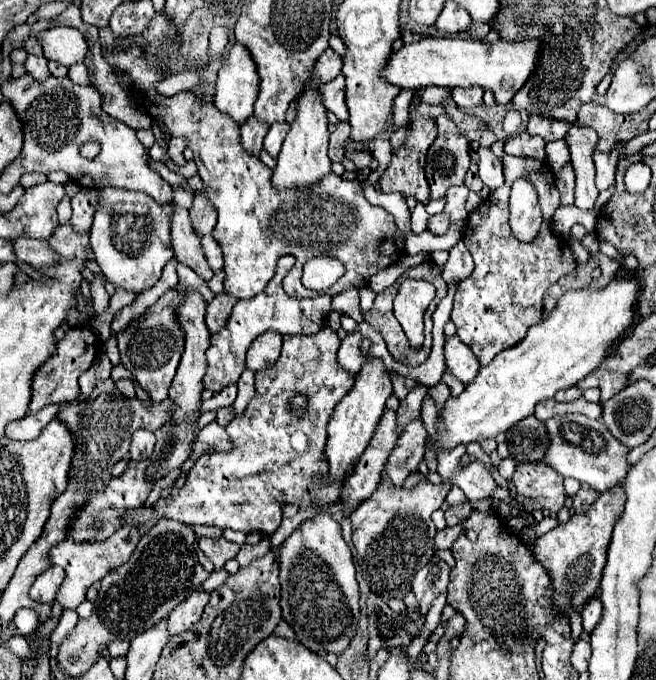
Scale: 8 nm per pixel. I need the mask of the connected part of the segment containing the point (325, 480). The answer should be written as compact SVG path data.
M373 360L373 362L365 364L363 372L357 374L353 388L337 404L337 408L335 408L329 424L327 424L329 438L327 438L327 446L325 446L325 458L327 458L327 466L329 466L329 476L323 476L321 484L331 484L331 482L343 482L345 480L351 466L365 452L379 418L383 416L385 400L391 394L393 394L393 390L391 390L391 382L389 382L389 372L381 364L381 360Z

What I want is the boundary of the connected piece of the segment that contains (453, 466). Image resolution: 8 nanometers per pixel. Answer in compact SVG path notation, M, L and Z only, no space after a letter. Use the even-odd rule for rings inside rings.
M459 445L453 452L445 452L441 460L437 460L437 472L443 480L449 480L453 486L459 486L469 502L489 498L497 488L491 472L481 462L461 464L461 456L466 453L466 447Z

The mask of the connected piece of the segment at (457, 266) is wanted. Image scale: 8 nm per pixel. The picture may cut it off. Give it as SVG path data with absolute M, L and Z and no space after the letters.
M459 242L457 246L453 246L449 250L449 260L443 268L443 280L447 286L459 284L461 280L469 278L471 272L473 272L473 258L471 258L467 246L463 242Z

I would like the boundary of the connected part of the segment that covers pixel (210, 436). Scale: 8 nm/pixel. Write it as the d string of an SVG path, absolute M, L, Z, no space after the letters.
M217 422L207 424L199 436L193 442L193 452L195 456L201 456L209 446L215 446L217 450L225 450L229 446L229 438L225 436L225 428L221 428Z

